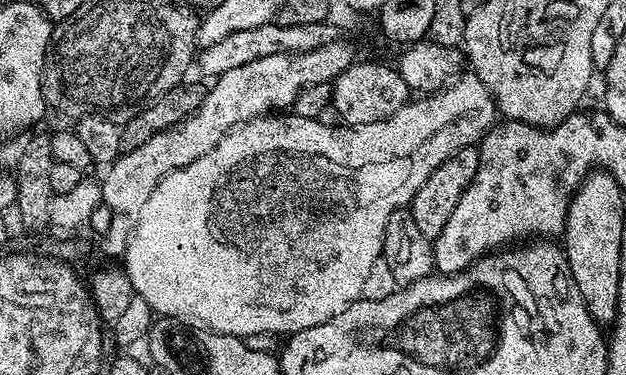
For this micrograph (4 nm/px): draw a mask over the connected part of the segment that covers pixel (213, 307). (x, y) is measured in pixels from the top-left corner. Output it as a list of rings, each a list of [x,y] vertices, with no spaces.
[[[463,73],[452,78],[450,82],[437,91],[415,97],[404,107],[397,109],[388,119],[370,123],[364,127],[348,127],[346,125],[323,125],[318,119],[297,117],[293,113],[272,113],[258,115],[240,127],[221,137],[221,141],[209,153],[197,157],[189,165],[177,169],[165,176],[149,193],[149,201],[141,208],[141,213],[135,222],[131,238],[127,240],[127,250],[123,252],[122,262],[127,262],[125,272],[132,282],[134,294],[140,295],[156,316],[182,321],[199,329],[216,331],[222,335],[259,334],[283,335],[290,337],[297,331],[304,331],[313,325],[321,325],[337,313],[345,313],[349,305],[361,298],[361,285],[373,266],[373,261],[380,259],[385,241],[385,225],[389,225],[389,216],[395,211],[406,208],[411,198],[429,181],[429,173],[437,169],[457,149],[474,147],[479,140],[491,130],[497,119],[495,99],[489,93],[487,86],[473,73]]]

